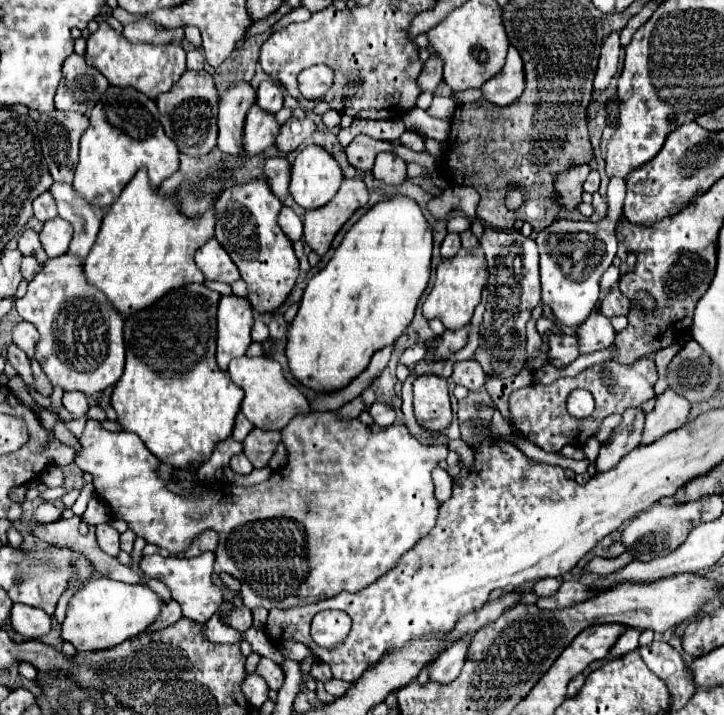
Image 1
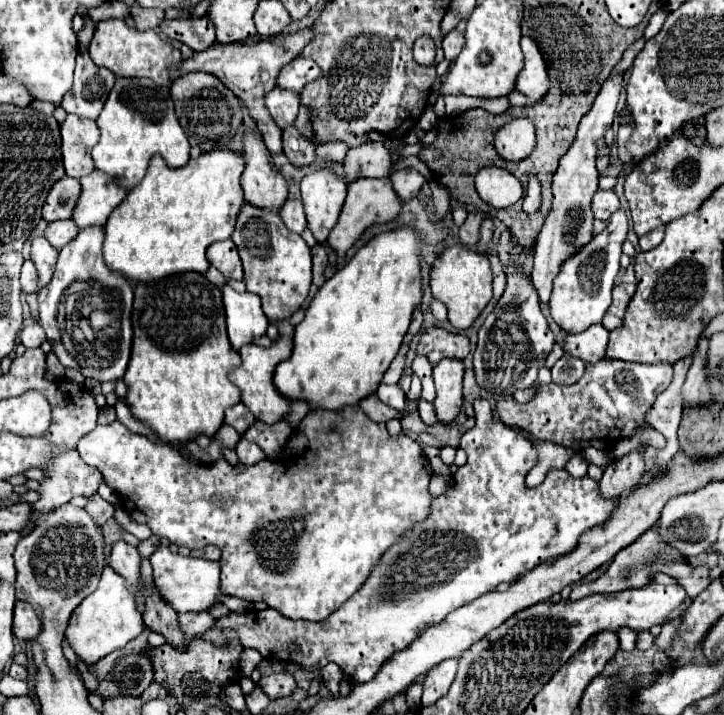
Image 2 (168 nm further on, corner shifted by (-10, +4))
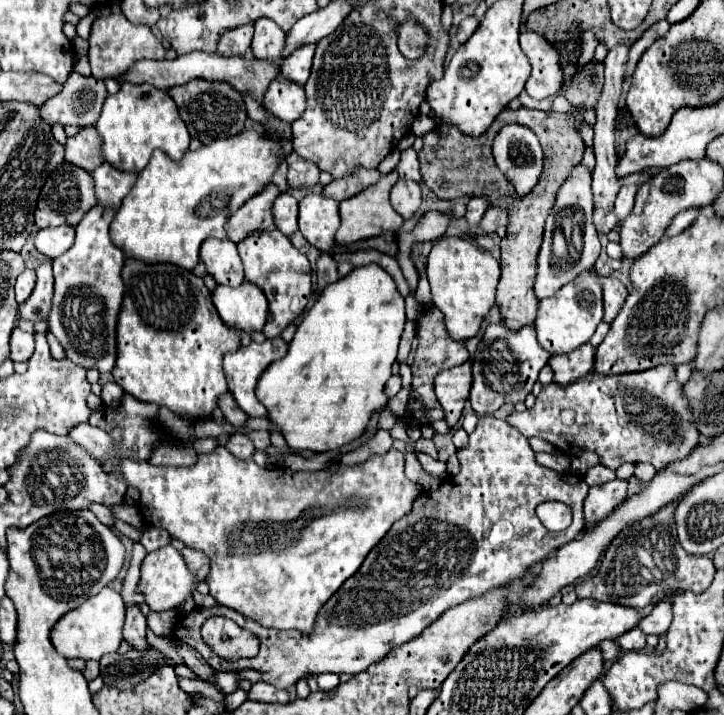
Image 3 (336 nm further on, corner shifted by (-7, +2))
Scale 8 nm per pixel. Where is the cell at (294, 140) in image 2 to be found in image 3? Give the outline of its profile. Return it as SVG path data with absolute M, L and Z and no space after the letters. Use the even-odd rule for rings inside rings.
M289 153L285 157L285 161L289 165L289 175L287 175L289 187L295 187L295 189L311 187L319 181L319 167L315 167L315 163L299 159L299 155L295 155L295 153Z

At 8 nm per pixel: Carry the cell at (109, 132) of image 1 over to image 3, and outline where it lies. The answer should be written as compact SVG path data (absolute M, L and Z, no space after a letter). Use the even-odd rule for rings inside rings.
M121 83L121 89L105 99L95 129L103 141L103 161L127 173L141 173L155 149L161 149L173 161L179 161L189 149L189 131L179 119L175 101L169 99L167 91L147 83Z

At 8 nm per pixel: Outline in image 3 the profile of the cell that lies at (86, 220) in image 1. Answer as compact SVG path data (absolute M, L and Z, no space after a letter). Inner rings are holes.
M109 163L99 165L93 173L95 179L95 195L97 195L97 205L103 209L117 209L123 201L123 197L131 191L135 177L131 173L117 171Z

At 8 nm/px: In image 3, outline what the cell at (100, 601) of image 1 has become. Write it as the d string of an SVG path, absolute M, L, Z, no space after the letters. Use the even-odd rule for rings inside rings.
M103 587L95 597L63 615L53 627L51 643L65 659L99 661L107 653L115 653L123 643L123 623L125 623L125 603L113 587Z

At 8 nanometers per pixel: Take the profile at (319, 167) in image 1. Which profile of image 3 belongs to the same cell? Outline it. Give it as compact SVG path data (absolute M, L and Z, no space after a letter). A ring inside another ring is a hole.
M317 193L299 201L299 231L319 251L327 253L335 245L339 223L339 201Z

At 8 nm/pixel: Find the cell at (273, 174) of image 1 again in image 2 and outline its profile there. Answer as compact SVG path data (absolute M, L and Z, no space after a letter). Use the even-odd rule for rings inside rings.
M300 29L300 31L292 31L288 35L276 35L270 41L258 41L252 45L214 43L206 51L198 51L190 59L186 59L178 65L172 65L168 69L168 73L172 79L182 77L186 73L196 73L196 71L204 71L204 73L218 77L248 107L250 117L258 125L258 131L262 133L262 139L264 139L268 151L270 153L282 153L282 129L278 129L278 125L274 125L274 119L270 117L270 113L264 105L264 95L276 87L276 79L278 79L280 69L286 63L290 63L292 59L296 59L298 53L302 53L302 49L306 47L306 43L312 41L312 37L314 37L312 29Z

